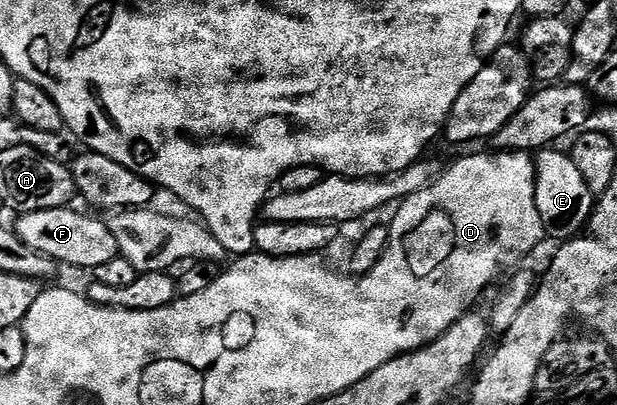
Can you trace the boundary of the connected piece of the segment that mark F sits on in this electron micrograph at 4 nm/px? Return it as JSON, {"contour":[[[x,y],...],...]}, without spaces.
{"contour":[[[74,206],[24,212],[17,217],[16,231],[21,240],[32,246],[32,250],[52,258],[59,265],[71,264],[74,268],[93,270],[119,254],[109,223],[105,219],[97,220],[89,216],[94,214],[86,212],[77,212]]]}

